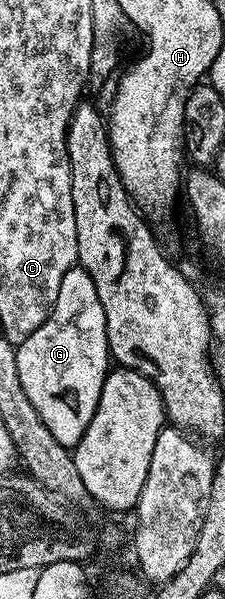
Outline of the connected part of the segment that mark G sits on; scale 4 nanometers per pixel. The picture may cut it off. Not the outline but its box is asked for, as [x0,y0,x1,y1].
[16,267,111,446]

